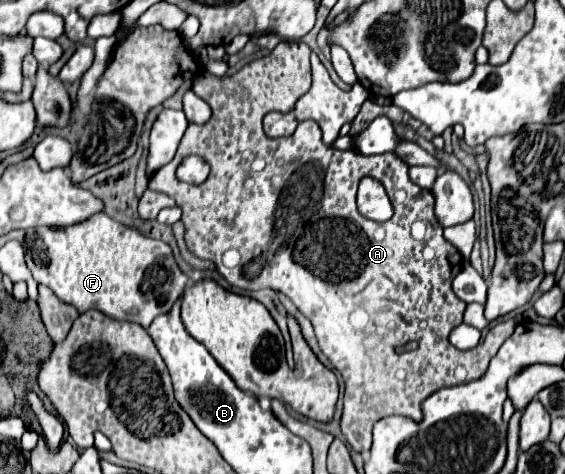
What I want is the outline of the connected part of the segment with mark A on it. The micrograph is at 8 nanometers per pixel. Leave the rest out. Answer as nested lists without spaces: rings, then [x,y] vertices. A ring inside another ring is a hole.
[[[280,42],[268,56],[246,64],[228,78],[216,78],[204,70],[194,80],[192,90],[210,104],[212,120],[204,126],[188,126],[176,158],[154,172],[148,188],[176,200],[184,212],[182,222],[186,226],[184,240],[188,250],[202,260],[214,262],[228,284],[250,292],[262,288],[282,292],[312,322],[320,350],[342,374],[346,384],[344,414],[340,422],[342,434],[352,450],[366,456],[372,448],[372,428],[378,420],[394,414],[418,418],[418,406],[432,392],[482,378],[498,348],[462,352],[450,344],[450,332],[462,324],[462,314],[466,310],[466,302],[452,290],[452,280],[462,270],[462,254],[442,236],[442,226],[434,216],[432,192],[412,184],[408,166],[398,156],[332,154],[334,150],[324,144],[322,130],[316,122],[300,122],[290,138],[268,138],[264,134],[264,116],[268,112],[292,112],[310,86],[310,50],[304,42]],[[192,154],[210,164],[208,180],[198,186],[190,186],[176,178],[176,168]],[[256,158],[266,160],[266,168],[258,174],[250,170],[250,164]],[[362,176],[374,176],[384,184],[396,212],[392,220],[372,222],[358,212],[356,190]],[[230,248],[236,248],[242,256],[236,268],[226,268],[222,264],[222,254]],[[258,262],[264,264],[260,274]],[[352,272],[360,272],[358,278],[364,278],[366,274],[366,280],[344,278],[352,276]],[[410,340],[416,340],[418,348],[396,354],[394,348],[404,346]]]

